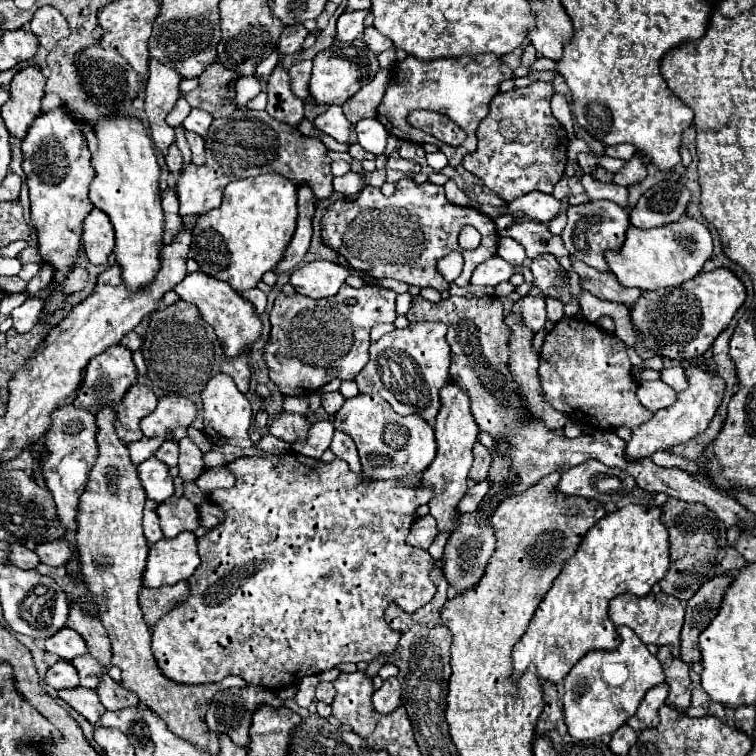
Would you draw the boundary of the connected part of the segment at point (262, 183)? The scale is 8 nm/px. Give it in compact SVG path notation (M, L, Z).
M274 173L228 183L222 205L218 209L212 209L206 215L198 217L196 225L192 229L190 257L198 263L200 271L214 279L226 281L238 293L254 289L260 283L262 275L266 271L272 271L278 265L278 261L284 257L286 247L290 245L294 227L296 227L296 215L298 215L296 213L298 211L296 209L296 199L298 199L296 191L298 191L296 185L290 185L286 177L274 175Z

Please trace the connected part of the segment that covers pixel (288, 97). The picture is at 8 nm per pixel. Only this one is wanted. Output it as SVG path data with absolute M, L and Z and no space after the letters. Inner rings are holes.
M278 63L268 77L268 105L266 111L292 127L304 119L304 103L290 91L290 79L282 63Z

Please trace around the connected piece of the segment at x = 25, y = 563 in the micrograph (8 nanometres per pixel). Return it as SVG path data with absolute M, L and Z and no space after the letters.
M12 543L10 545L10 559L8 563L20 567L20 569L36 569L36 565L40 563L40 557L30 551L28 547L20 545L20 543Z

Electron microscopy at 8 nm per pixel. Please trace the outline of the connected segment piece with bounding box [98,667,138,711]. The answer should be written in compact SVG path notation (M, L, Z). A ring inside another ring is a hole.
M104 667L102 683L98 687L100 703L108 711L120 711L120 709L126 709L126 707L136 707L138 705L138 697L136 695L130 695L130 691L122 689L122 685L114 683L106 673L108 673L108 667Z

